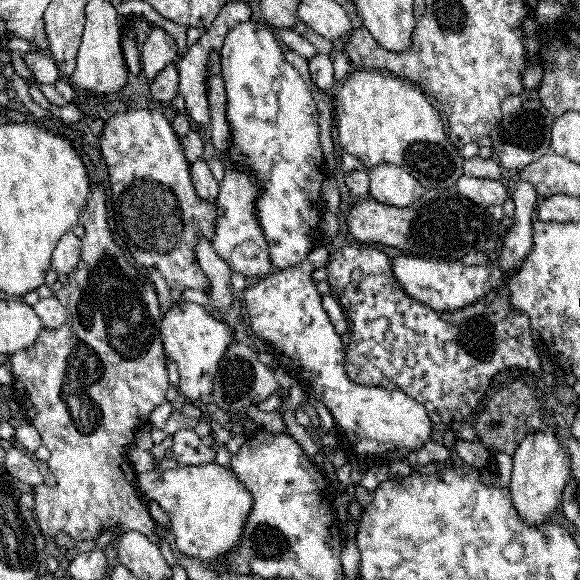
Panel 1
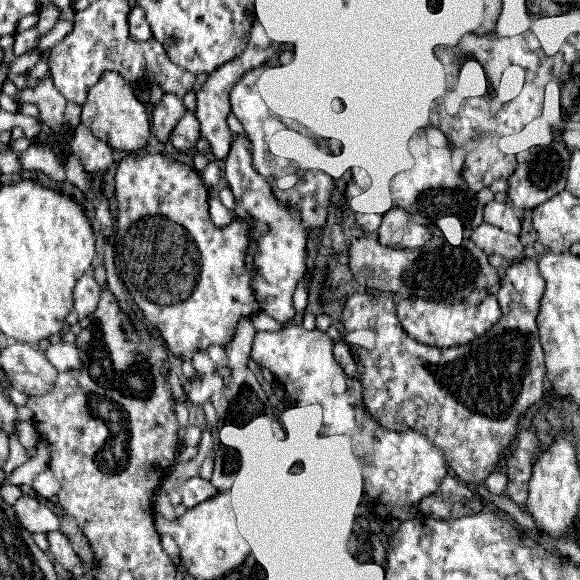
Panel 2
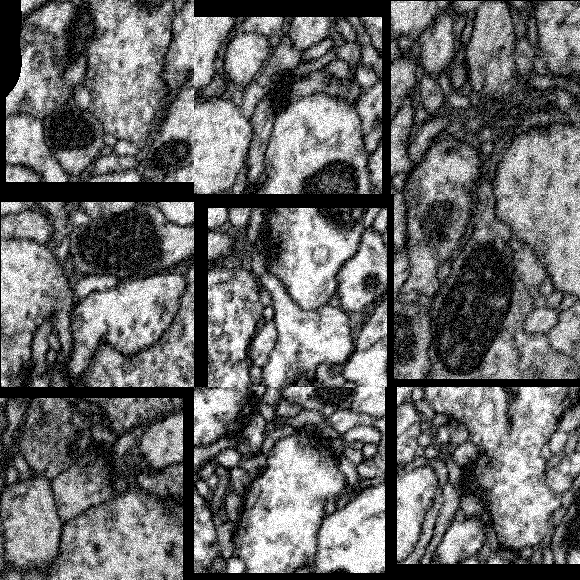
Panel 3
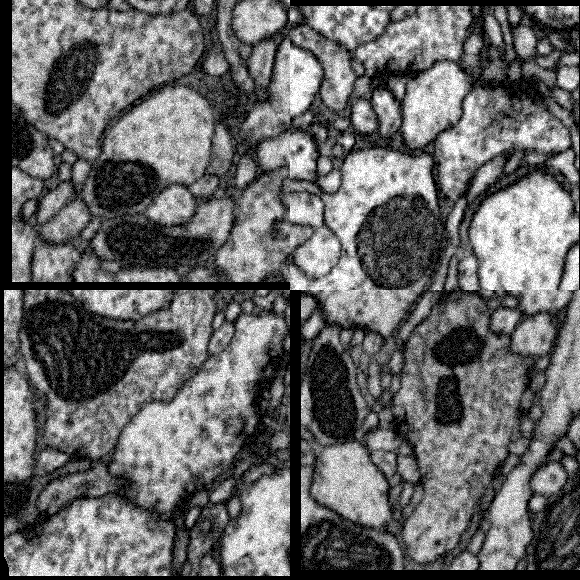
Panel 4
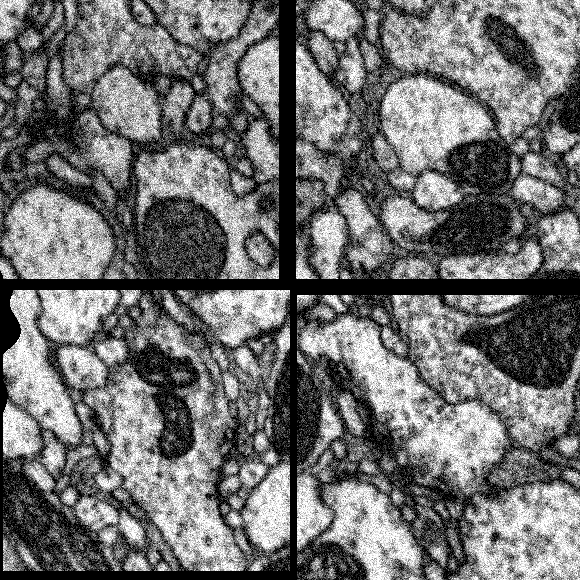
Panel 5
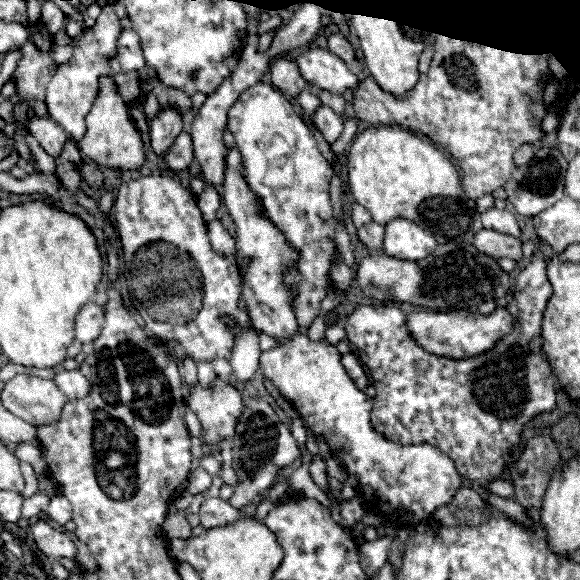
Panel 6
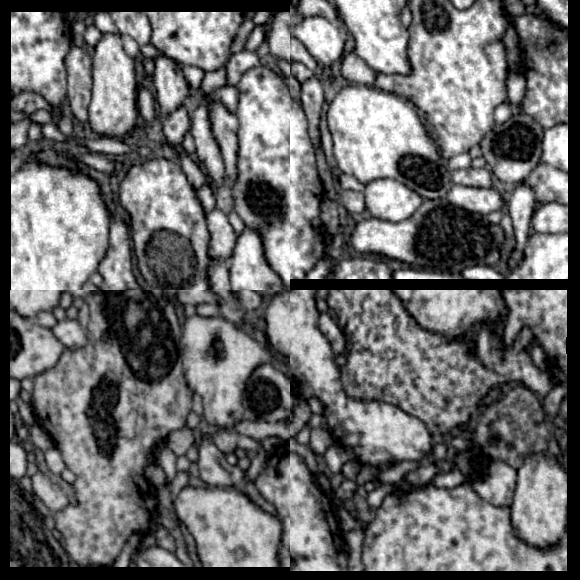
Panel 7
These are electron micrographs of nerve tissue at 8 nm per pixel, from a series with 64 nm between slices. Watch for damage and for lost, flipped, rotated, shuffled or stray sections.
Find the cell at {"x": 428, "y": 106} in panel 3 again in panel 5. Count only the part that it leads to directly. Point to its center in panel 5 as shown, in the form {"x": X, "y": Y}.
{"x": 199, "y": 119}

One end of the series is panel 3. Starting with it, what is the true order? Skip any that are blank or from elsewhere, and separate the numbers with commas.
3, 7, 1, 6, 2, 5, 4

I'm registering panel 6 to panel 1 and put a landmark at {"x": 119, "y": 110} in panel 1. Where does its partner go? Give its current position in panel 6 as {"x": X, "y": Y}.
{"x": 131, "y": 177}

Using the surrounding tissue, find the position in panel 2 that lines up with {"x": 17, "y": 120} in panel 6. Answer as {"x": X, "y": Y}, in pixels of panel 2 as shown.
{"x": 19, "y": 88}

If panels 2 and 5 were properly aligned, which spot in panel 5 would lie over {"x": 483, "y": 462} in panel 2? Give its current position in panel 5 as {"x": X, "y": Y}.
{"x": 542, "y": 426}

